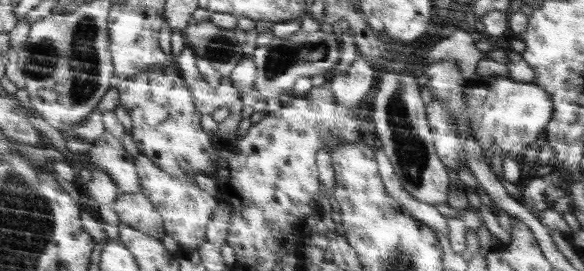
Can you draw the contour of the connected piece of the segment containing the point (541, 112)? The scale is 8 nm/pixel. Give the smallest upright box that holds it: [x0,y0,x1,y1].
[466,76,554,162]

